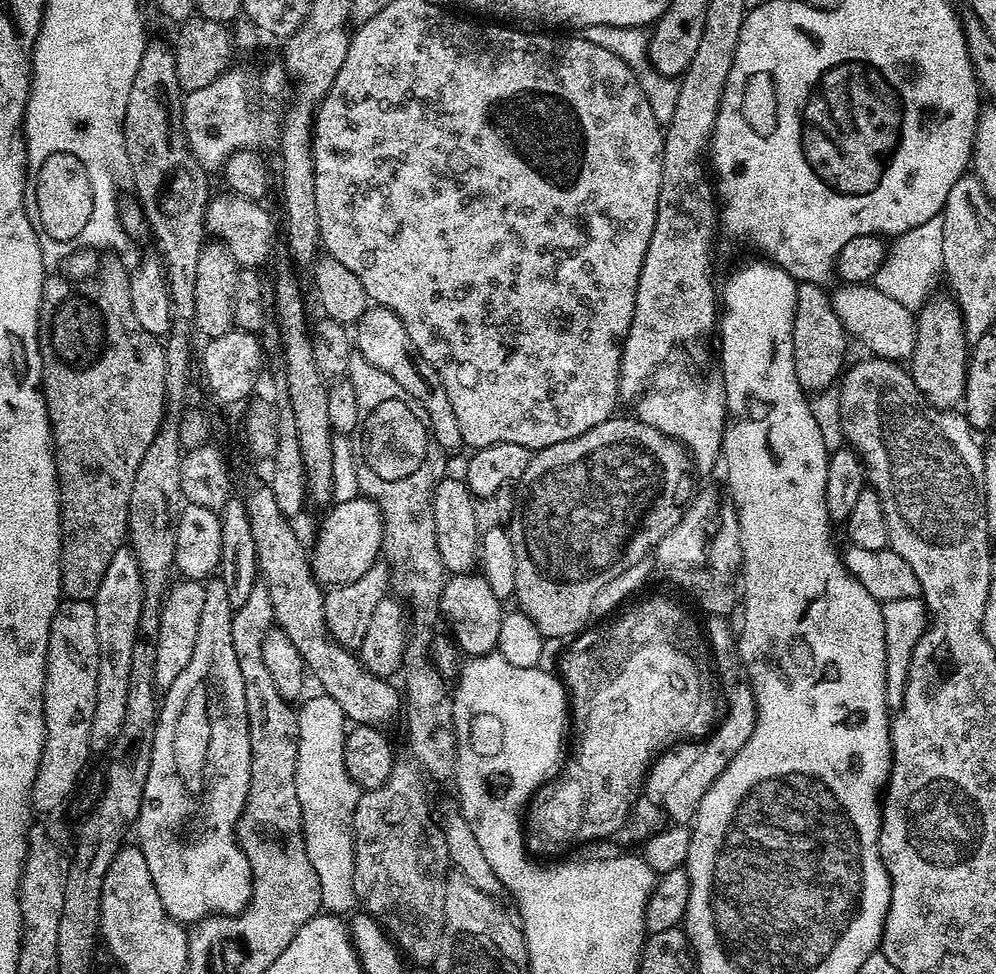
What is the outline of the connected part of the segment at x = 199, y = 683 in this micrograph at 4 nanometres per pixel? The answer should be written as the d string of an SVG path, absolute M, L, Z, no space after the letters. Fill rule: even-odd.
M212 578L204 584L206 599L202 606L202 618L198 620L198 638L194 640L194 654L190 654L190 662L186 665L186 670L182 670L182 674L178 674L178 678L174 678L174 682L163 693L162 703L158 708L159 720L154 730L149 777L146 778L140 815L134 823L134 834L136 832L137 838L140 839L137 840L138 846L146 858L146 866L150 866L150 878L154 878L158 898L162 898L173 920L178 920L185 926L191 926L198 920L205 920L208 916L237 916L252 897L252 867L236 840L236 823L246 806L246 794L250 790L250 766L252 765L250 730L246 718L246 686L242 686L242 670L238 666L238 654L234 654L234 637L230 630L234 611L228 593L230 584L227 579L220 579Z

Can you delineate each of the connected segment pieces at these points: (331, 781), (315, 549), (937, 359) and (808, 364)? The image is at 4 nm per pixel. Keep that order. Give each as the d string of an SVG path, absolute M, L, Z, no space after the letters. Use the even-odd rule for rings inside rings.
M323 692L309 695L297 709L298 716L298 758L295 759L295 789L302 806L304 841L310 864L318 874L321 907L330 914L343 915L357 898L353 894L353 811L357 808L362 789L348 774L345 766L345 738L348 720L334 698Z
M357 494L353 500L333 503L328 510L320 524L316 545L311 545L310 548L312 573L321 586L354 582L354 578L362 578L362 574L366 574L366 570L370 570L370 566L374 566L381 559L384 523L380 507L367 496Z
M936 296L920 307L916 314L915 350L908 369L919 392L940 411L957 409L963 403L969 348L960 308L955 300Z
M797 283L794 310L794 374L809 393L829 389L845 371L844 355L848 352L850 337L832 305L832 297L818 284Z

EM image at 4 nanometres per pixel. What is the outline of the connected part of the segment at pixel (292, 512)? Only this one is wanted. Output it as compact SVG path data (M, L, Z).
M263 369L256 380L254 389L257 399L267 400L274 414L274 427L277 428L277 445L272 457L256 460L256 472L261 480L261 485L274 494L274 500L284 516L296 518L303 506L307 503L307 480L304 474L301 447L298 445L297 422L294 421L293 407L290 405L289 388L283 371L279 369Z

